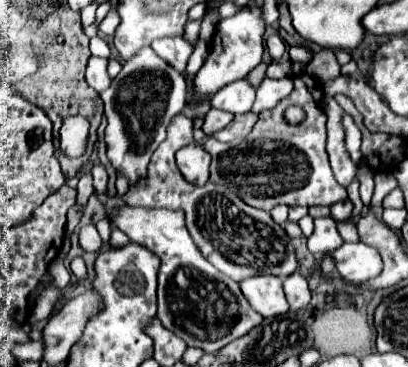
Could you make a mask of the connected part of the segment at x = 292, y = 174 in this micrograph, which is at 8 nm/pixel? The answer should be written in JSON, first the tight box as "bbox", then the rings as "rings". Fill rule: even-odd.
{"bbox":[203,75,347,211],"rings":[[[305,75],[295,77],[295,89],[273,109],[261,111],[259,121],[245,139],[221,143],[209,137],[203,147],[211,155],[211,179],[213,183],[225,183],[237,197],[247,205],[271,211],[275,205],[333,205],[347,197],[347,191],[335,181],[329,157],[325,151],[325,121],[327,115],[321,107],[323,87],[317,79]],[[287,105],[303,107],[307,119],[293,127],[283,121],[283,111]]]}

